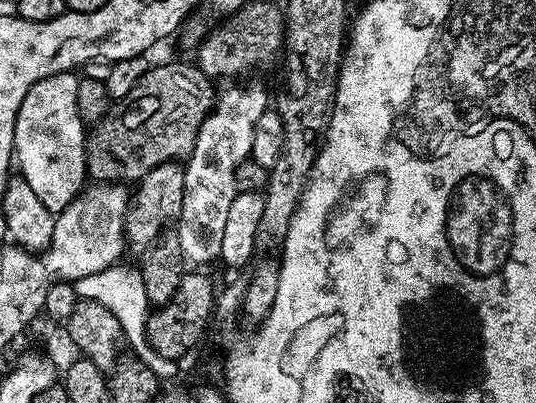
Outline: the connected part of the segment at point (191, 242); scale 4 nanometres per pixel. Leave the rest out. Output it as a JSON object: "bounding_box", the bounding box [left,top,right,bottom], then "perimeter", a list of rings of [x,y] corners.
{"bounding_box":[174,82,270,266],"perimeter":[[[232,82],[229,88],[220,88],[212,113],[204,119],[194,142],[194,150],[186,157],[184,169],[184,193],[182,194],[182,210],[174,231],[181,242],[181,252],[185,261],[192,266],[208,266],[211,260],[220,260],[222,250],[222,234],[226,231],[226,217],[230,214],[230,206],[237,194],[236,171],[242,162],[252,155],[254,146],[254,126],[263,112],[269,111],[270,96],[260,84],[244,84],[248,82]]]}

